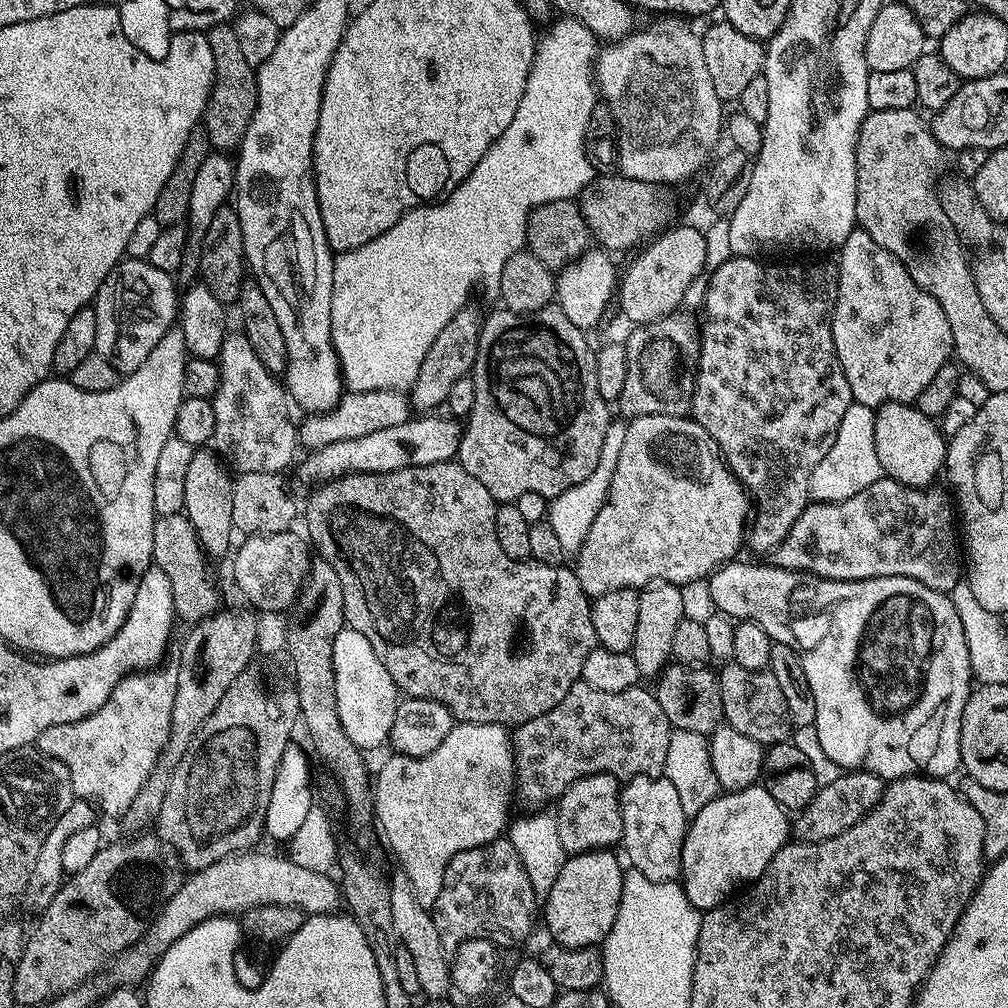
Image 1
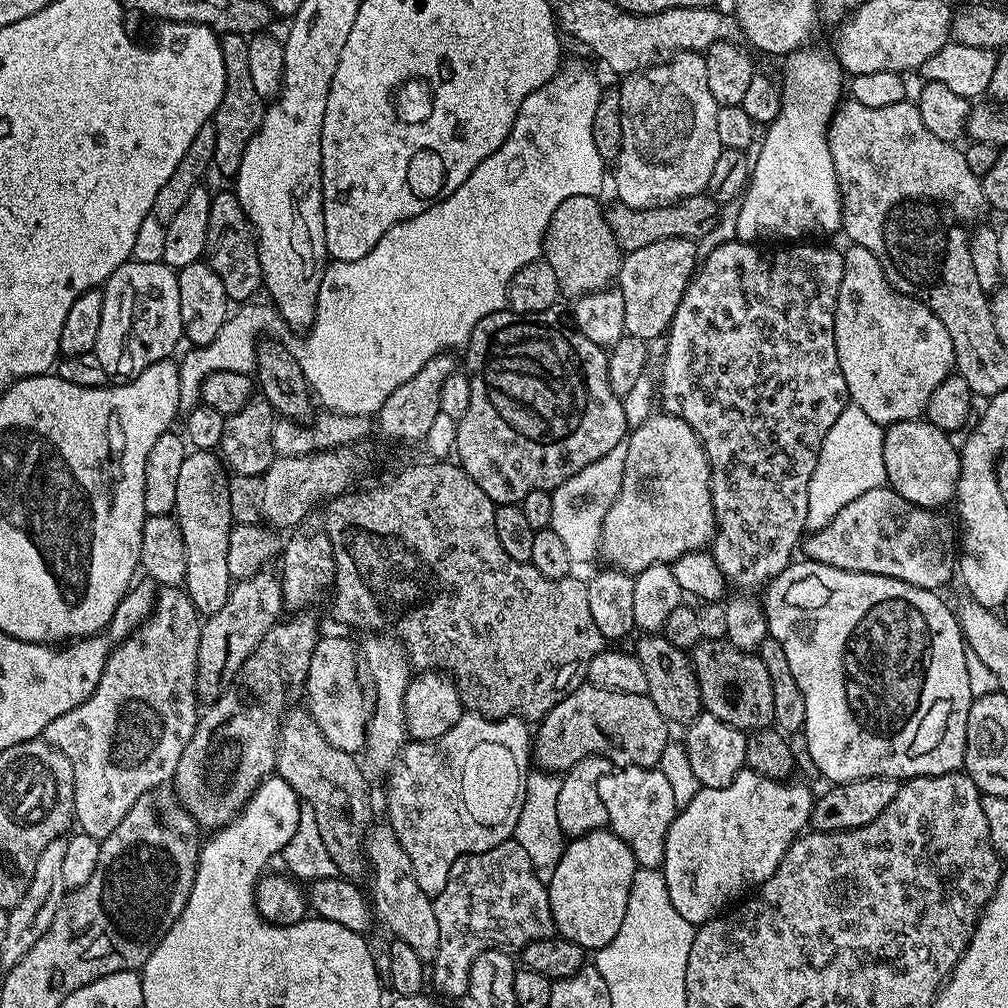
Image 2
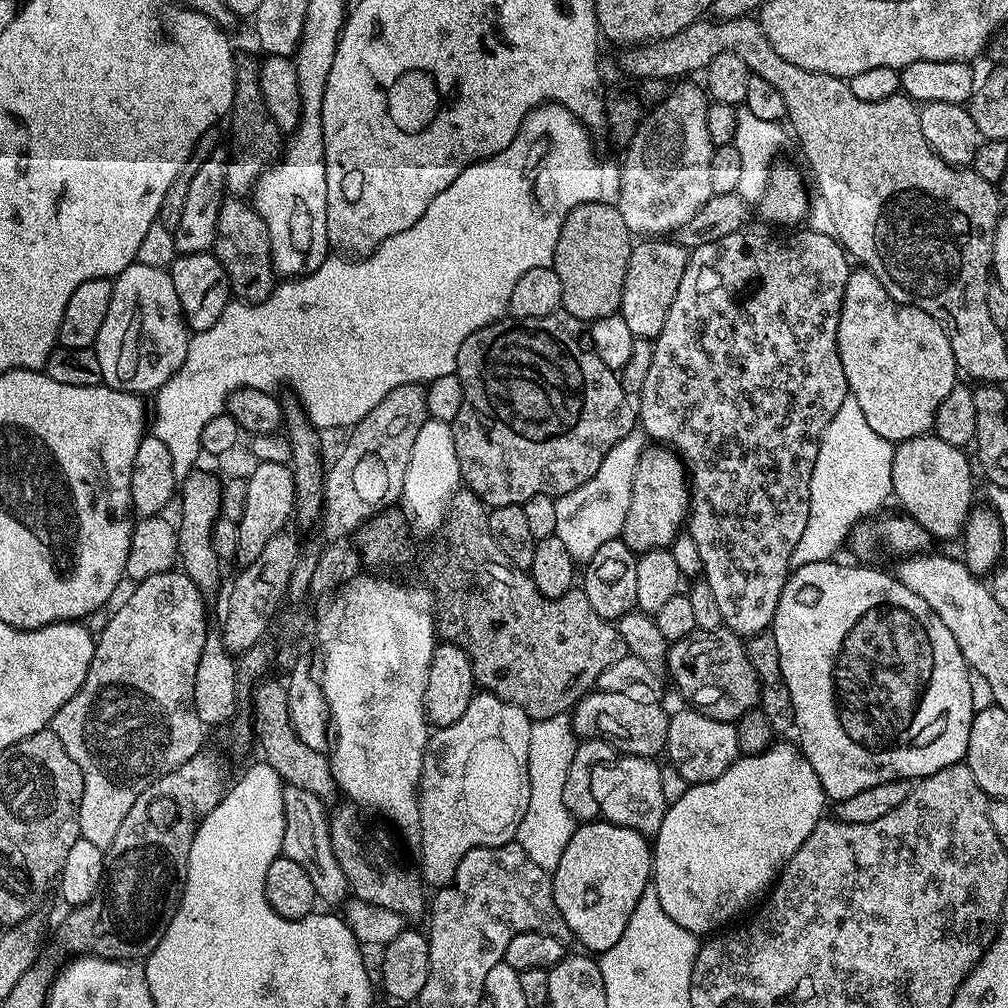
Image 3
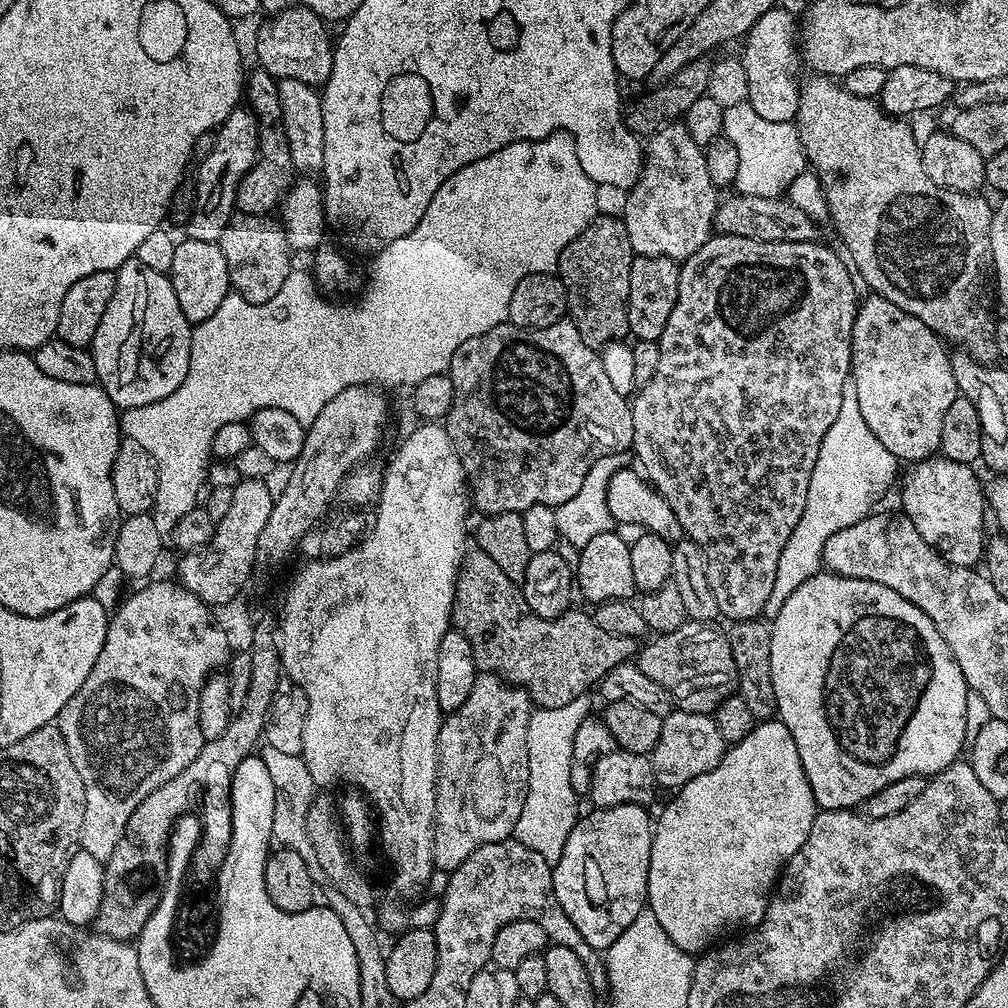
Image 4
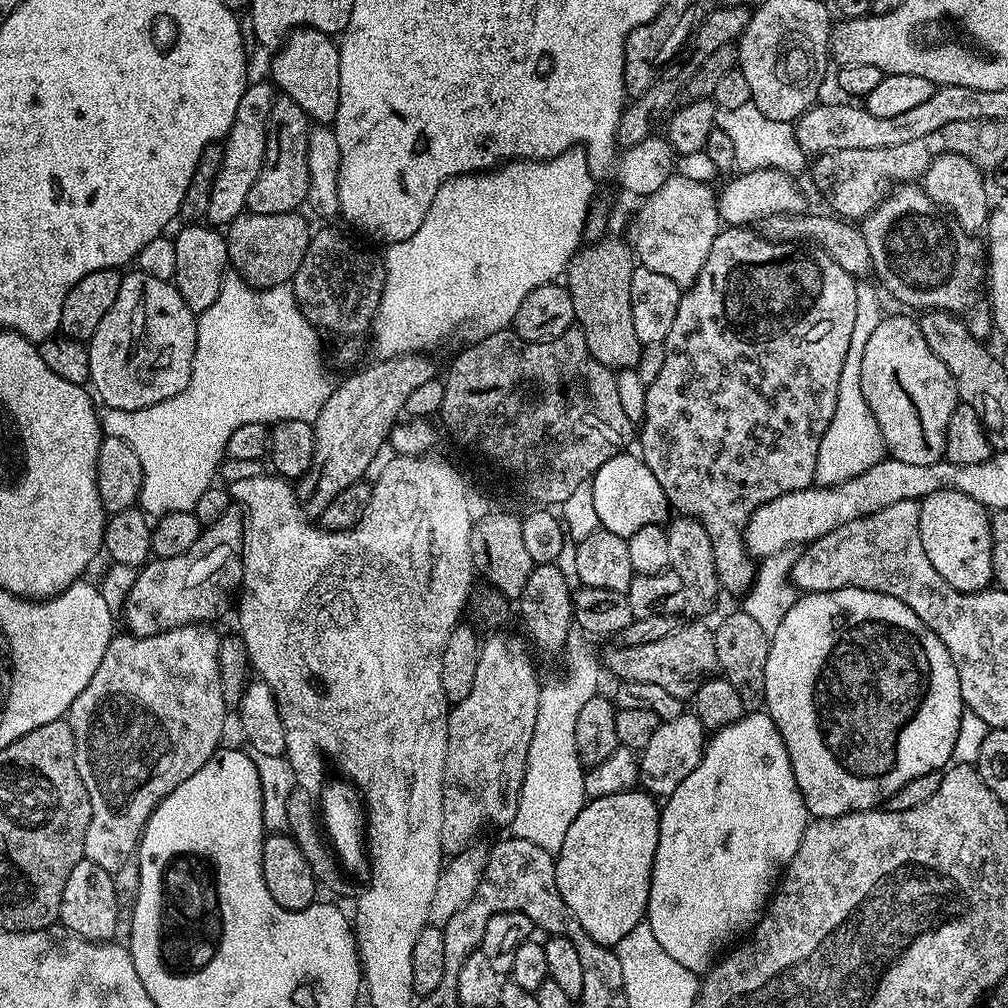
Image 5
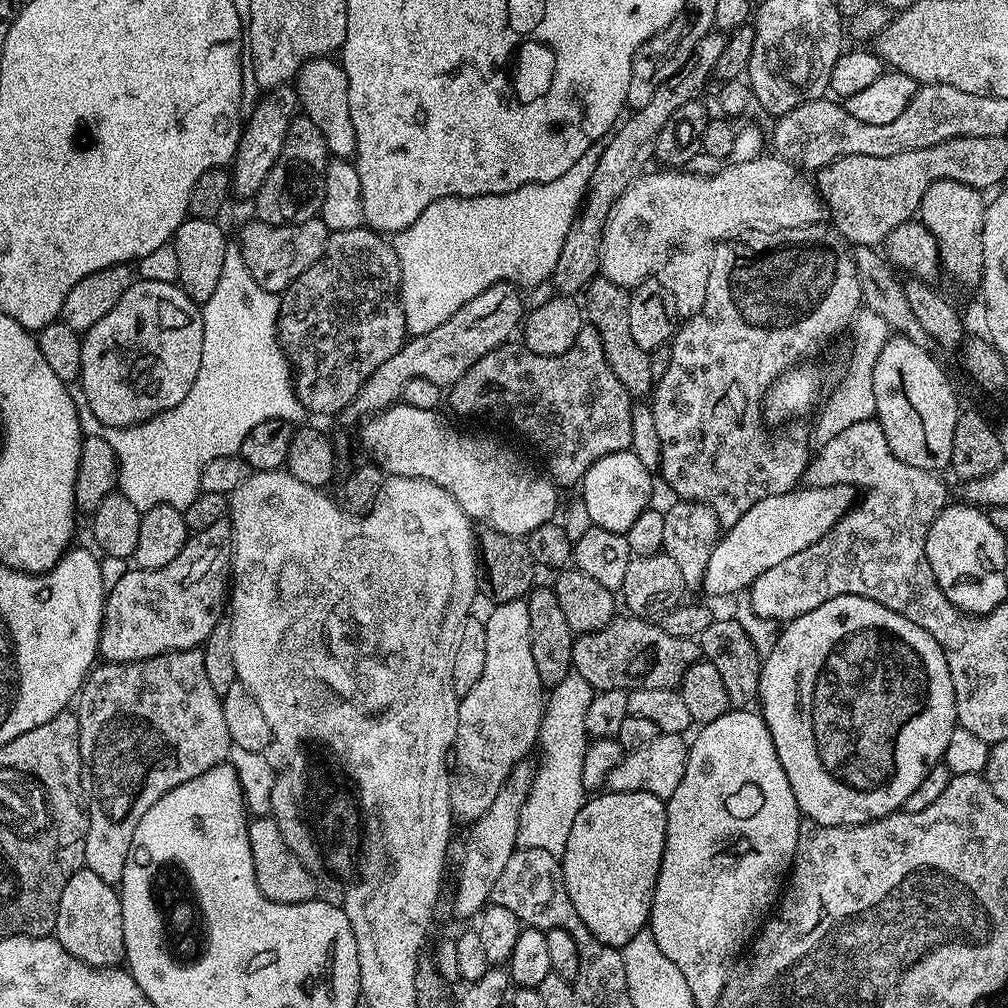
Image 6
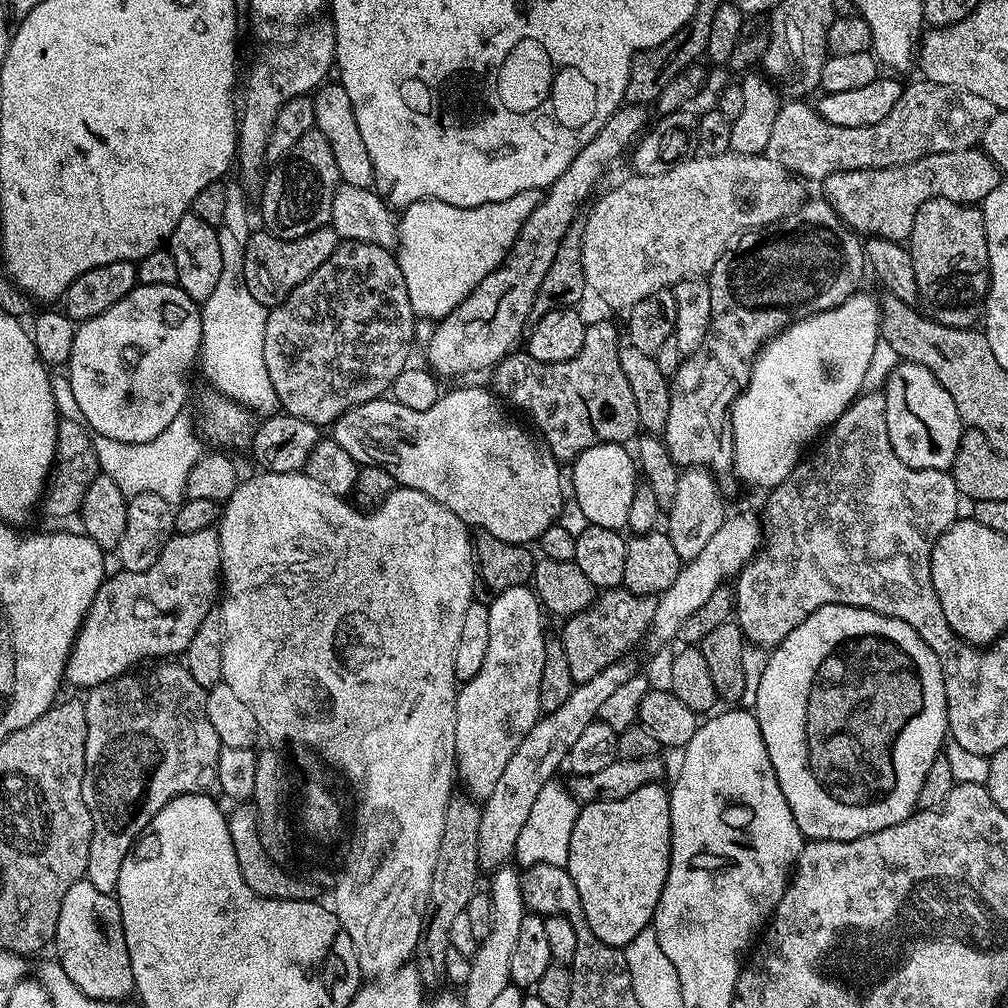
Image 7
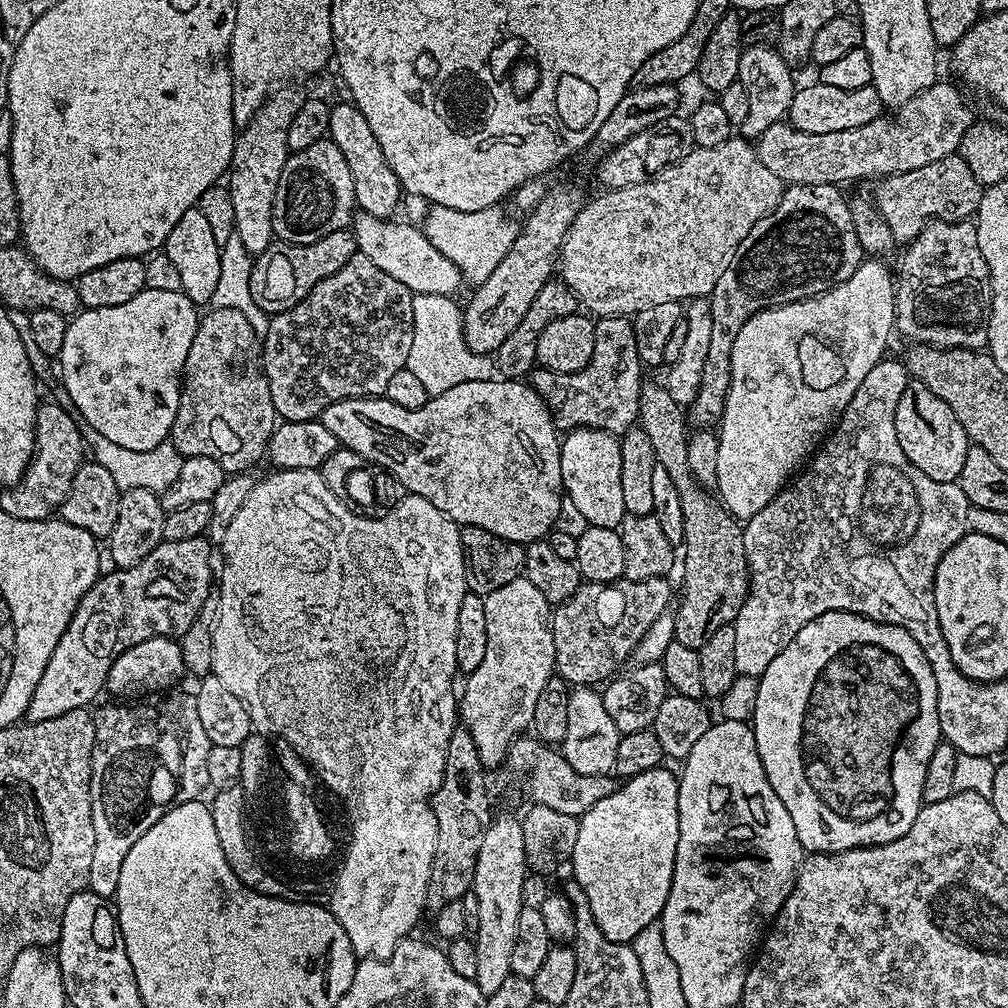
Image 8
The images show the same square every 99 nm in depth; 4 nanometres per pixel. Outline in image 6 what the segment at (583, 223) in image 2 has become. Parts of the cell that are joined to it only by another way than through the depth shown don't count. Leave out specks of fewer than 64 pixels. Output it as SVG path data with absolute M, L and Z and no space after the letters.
M597 278L588 285L587 296L586 316L602 338L602 350L606 354L606 362L610 366L610 370L614 370L618 382L622 382L622 386L626 386L626 390L633 398L651 397L654 381L650 366L650 353L642 350L642 346L638 346L638 342L634 342L630 331L629 289L618 287L612 280Z

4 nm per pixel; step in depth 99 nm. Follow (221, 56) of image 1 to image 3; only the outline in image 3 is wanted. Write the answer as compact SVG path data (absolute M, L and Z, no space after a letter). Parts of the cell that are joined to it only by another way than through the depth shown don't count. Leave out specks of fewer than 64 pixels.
M239 53L234 66L234 102L232 120L232 160L226 163L226 192L232 198L251 197L264 173L272 168L282 155L282 131L266 108L260 85L260 60L250 53Z

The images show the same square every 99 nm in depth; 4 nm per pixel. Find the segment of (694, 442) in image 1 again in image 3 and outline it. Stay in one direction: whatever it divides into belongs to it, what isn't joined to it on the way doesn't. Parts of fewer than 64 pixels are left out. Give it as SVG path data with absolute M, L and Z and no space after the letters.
M645 447L634 470L634 490L630 490L630 510L626 510L622 533L624 544L637 554L652 548L668 548L685 527L689 499L690 485L685 461L667 447Z

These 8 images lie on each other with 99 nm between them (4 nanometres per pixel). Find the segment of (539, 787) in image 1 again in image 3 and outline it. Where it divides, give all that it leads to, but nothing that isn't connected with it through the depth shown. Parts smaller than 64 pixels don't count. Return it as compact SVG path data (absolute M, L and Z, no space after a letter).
M593 690L588 695L582 697L577 702L576 707L572 709L570 715L572 718L572 730L577 737L587 738L589 740L605 740L614 745L617 753L626 756L647 756L656 758L665 751L667 742L667 730L669 713L663 712L660 704L647 704L646 702L634 702L634 698L626 698L626 694L610 694Z

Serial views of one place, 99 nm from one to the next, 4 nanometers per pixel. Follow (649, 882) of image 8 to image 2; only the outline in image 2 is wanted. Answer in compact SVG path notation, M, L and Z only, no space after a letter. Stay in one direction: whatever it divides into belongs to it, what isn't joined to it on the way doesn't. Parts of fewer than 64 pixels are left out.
M611 830L582 834L567 843L564 853L555 857L552 876L546 882L556 932L585 950L598 950L614 942L614 934L622 927L638 865L630 846Z

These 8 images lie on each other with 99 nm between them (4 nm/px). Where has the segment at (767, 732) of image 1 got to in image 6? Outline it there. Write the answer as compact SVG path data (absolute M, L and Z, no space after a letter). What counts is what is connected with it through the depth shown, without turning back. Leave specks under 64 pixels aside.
M631 614L617 615L602 630L577 635L572 642L573 669L596 692L615 688L676 688L684 681L686 670L701 656L695 639L666 634L659 623Z

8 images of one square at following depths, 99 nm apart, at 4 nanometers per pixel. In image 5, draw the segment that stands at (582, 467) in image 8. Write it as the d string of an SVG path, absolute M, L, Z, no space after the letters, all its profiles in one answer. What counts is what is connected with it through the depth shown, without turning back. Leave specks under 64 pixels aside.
M621 454L607 460L590 481L600 527L625 538L632 536L634 530L642 526L663 525L670 516L668 499L662 486L658 486L658 478L650 474L650 466L646 466L639 455L628 455Z

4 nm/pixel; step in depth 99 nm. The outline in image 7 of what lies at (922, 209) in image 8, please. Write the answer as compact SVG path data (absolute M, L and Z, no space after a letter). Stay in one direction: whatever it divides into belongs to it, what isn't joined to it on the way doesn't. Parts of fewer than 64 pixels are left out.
M979 147L930 154L909 164L889 168L859 168L835 172L822 181L823 199L853 232L907 241L912 235L914 214L930 198L946 198L959 204L979 205L998 186L1002 173Z

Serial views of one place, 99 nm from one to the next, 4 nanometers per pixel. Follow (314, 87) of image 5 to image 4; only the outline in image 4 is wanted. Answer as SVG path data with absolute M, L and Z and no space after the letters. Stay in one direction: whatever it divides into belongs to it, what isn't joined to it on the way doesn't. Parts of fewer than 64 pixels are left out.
M294 6L269 15L268 21L256 32L256 61L277 81L294 78L313 86L322 86L330 78L333 37L328 37L329 25L314 10Z

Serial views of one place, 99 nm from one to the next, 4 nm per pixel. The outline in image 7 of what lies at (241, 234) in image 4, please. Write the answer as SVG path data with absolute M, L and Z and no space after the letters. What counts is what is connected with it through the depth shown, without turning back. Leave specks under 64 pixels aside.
M331 226L314 230L297 240L287 240L267 230L253 231L246 242L244 255L244 277L250 294L254 294L265 308L275 308L299 284L306 282L306 278L310 278L310 274L314 274L314 270L318 270L318 266L322 266L341 243L342 239Z

